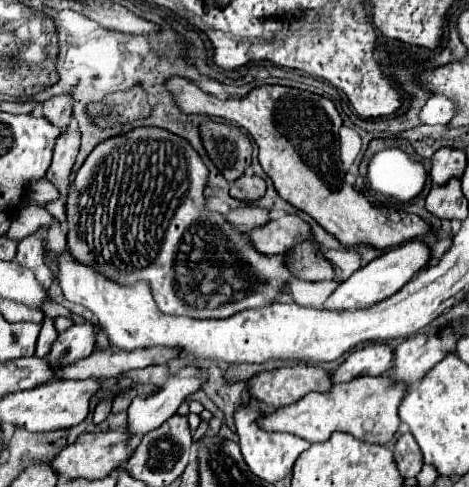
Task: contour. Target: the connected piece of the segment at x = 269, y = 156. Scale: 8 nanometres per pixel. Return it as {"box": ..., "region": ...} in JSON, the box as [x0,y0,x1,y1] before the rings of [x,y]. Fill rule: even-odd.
{"box":[167,76,429,248],"region":[[[177,76],[167,82],[167,88],[173,92],[173,98],[183,112],[223,118],[245,128],[259,146],[259,162],[273,180],[277,194],[297,210],[309,214],[343,246],[365,242],[375,248],[391,248],[413,238],[423,238],[429,232],[429,224],[419,216],[395,208],[383,210],[381,206],[373,206],[361,192],[345,182],[339,158],[341,116],[331,100],[295,88],[261,86],[243,100],[223,102],[201,92],[193,82]],[[379,214],[385,214],[385,226],[377,220]]]}

